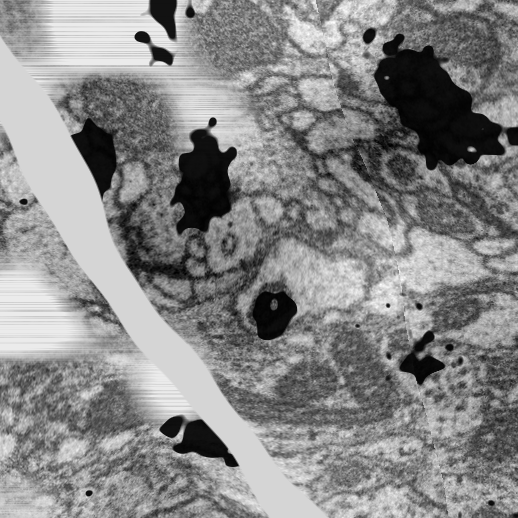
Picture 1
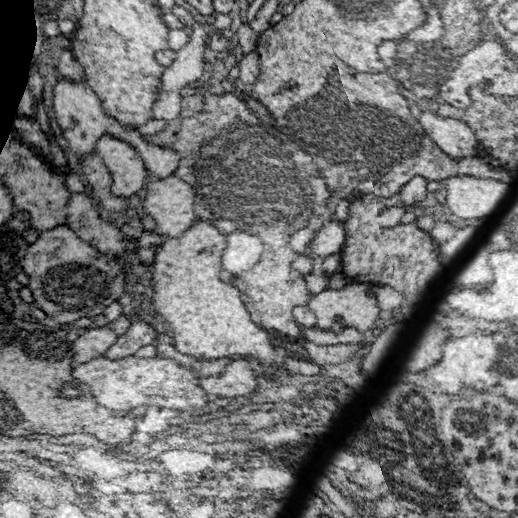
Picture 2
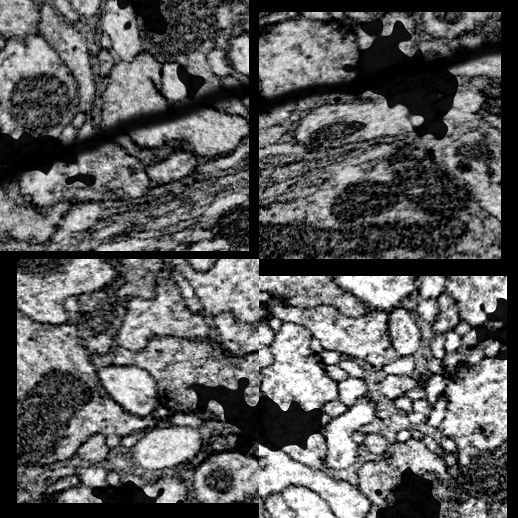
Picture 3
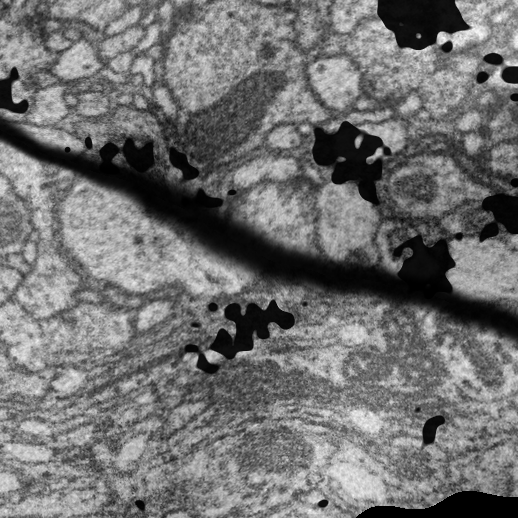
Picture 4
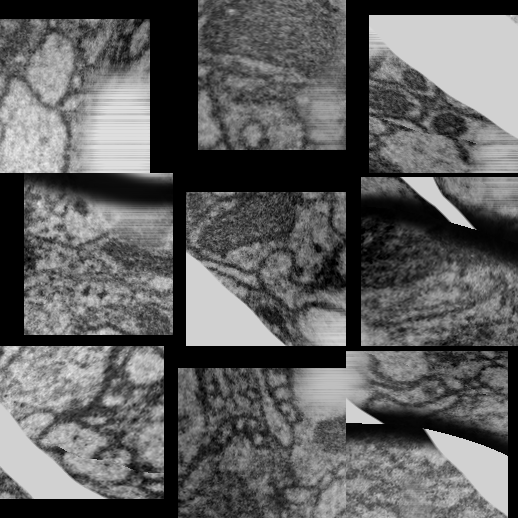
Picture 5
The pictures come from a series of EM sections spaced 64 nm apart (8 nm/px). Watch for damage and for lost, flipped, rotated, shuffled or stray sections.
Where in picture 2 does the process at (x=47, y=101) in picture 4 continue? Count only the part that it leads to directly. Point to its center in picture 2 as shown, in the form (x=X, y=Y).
(x=188, y=64)

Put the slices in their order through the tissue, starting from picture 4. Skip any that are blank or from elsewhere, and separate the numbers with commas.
4, 3, 2, 1, 5

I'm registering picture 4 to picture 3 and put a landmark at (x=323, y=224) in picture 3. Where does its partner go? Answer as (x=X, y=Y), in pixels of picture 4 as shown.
(x=334, y=376)

